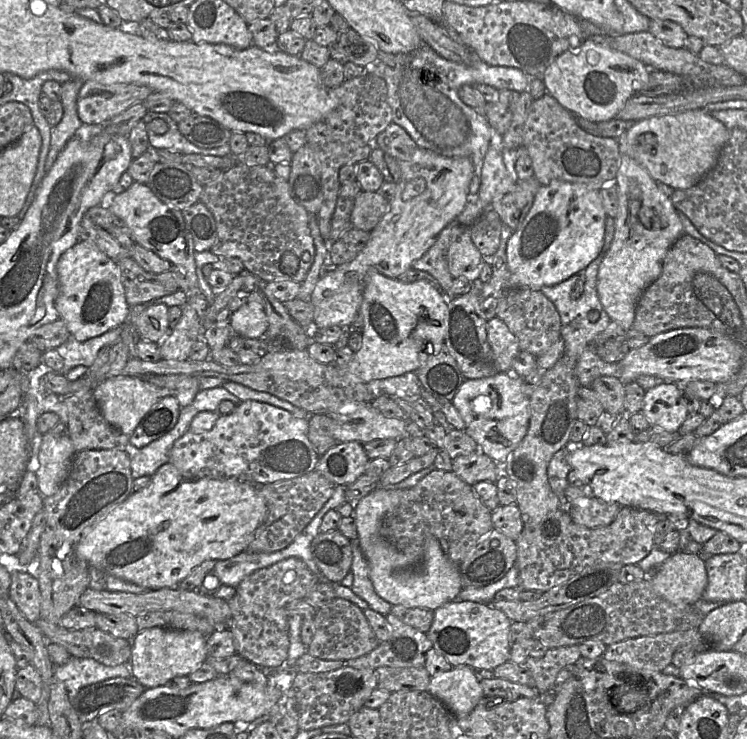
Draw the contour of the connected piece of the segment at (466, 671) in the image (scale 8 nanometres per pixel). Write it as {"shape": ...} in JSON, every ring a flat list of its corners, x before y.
{"shape":[[454,667,431,677,427,691,443,702,457,718,464,718,485,697,480,680,473,668]]}

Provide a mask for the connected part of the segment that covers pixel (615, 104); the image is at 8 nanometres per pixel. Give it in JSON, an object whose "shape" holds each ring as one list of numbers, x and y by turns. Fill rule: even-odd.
{"shape":[[588,38,581,45,558,55,542,77,546,92,571,114,589,121,613,119,626,101,648,83,650,69,628,54]]}

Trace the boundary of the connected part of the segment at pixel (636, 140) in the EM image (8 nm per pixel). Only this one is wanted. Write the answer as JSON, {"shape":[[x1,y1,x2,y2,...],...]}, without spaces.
{"shape":[[706,108,637,120,619,137,622,154,642,165,656,182,688,189,701,181,716,165,729,131]]}

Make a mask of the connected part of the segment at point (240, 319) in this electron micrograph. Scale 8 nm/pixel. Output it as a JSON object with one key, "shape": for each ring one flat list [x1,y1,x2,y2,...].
{"shape":[[254,302,242,305,233,312,230,327,242,338,264,338,268,329,264,306]]}

